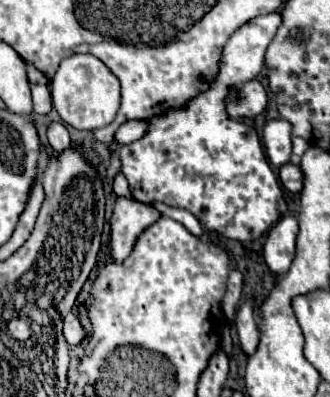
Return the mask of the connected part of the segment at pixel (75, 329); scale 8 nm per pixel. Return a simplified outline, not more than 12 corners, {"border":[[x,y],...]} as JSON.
{"border":[[77,316],[63,318],[63,334],[71,346],[79,346],[87,332]]}

